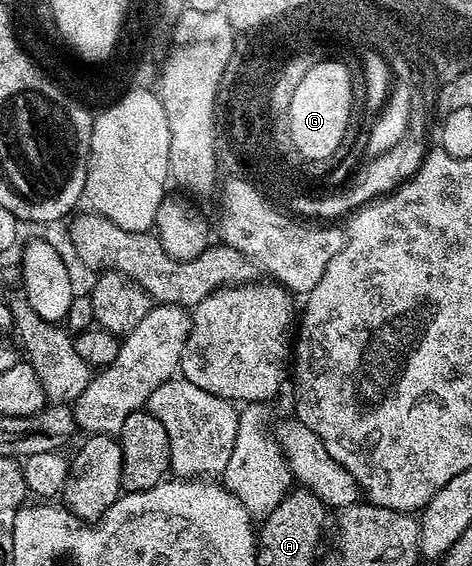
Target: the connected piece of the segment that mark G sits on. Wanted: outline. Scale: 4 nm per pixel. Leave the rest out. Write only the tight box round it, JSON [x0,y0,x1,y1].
[291,60,354,158]

